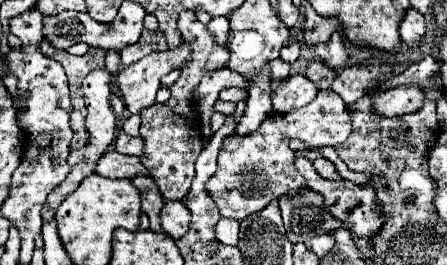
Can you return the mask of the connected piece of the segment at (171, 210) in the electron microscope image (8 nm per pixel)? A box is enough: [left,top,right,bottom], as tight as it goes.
[161,201,189,237]

